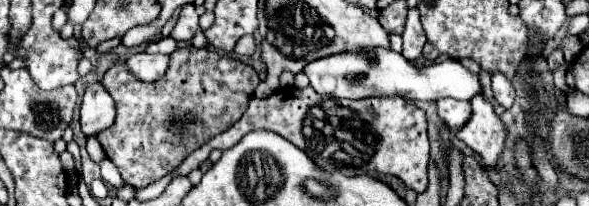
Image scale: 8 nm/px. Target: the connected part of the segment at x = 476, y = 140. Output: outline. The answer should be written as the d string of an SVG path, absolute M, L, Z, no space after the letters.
M483 97L471 99L471 105L473 115L469 123L459 129L457 137L481 157L485 169L493 171L497 169L497 163L505 149L507 129L503 121L493 113L493 105L487 103Z

